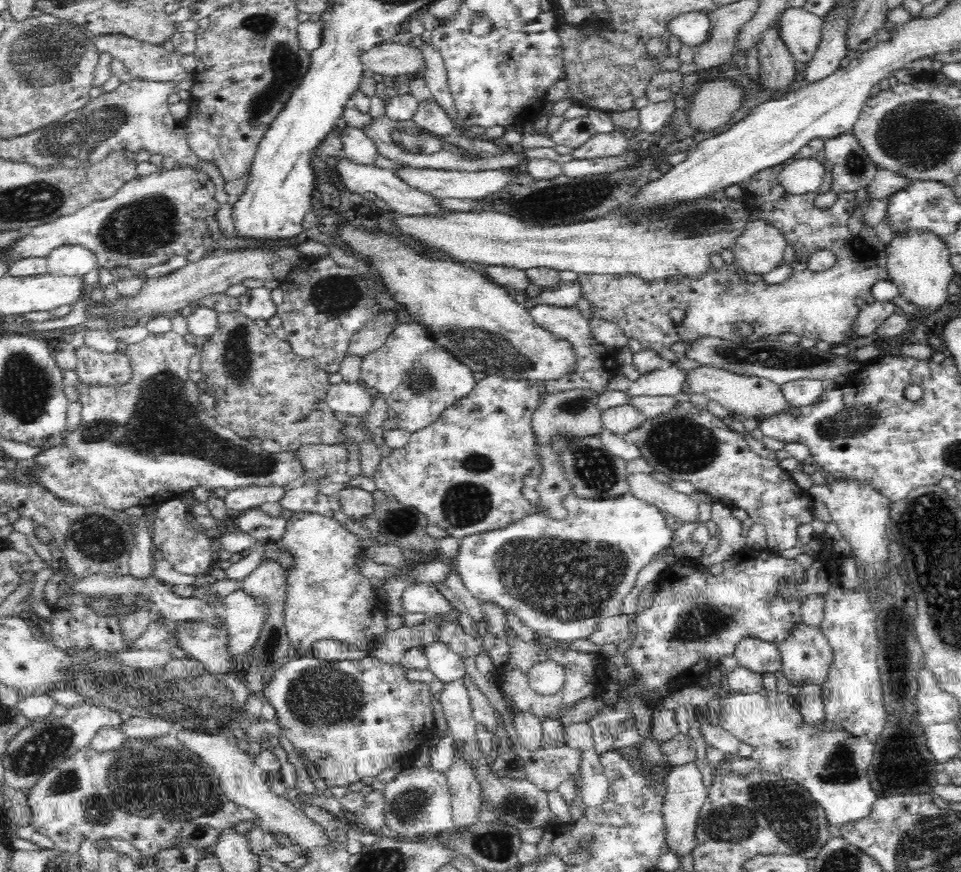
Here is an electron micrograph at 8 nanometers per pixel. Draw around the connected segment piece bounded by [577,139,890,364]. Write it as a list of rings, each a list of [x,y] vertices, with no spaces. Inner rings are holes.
[[[814,139],[804,146],[795,158],[812,158],[825,166],[825,175],[823,183],[814,192],[808,194],[790,194],[781,187],[779,183],[779,172],[782,166],[776,165],[765,168],[749,178],[749,184],[746,187],[748,191],[747,210],[754,217],[770,222],[774,227],[778,227],[780,232],[786,237],[788,245],[795,250],[793,258],[792,276],[780,284],[766,285],[761,274],[748,274],[740,267],[733,264],[724,263],[720,268],[709,266],[701,275],[690,277],[682,273],[676,273],[671,277],[663,279],[645,279],[639,274],[624,273],[619,275],[613,274],[579,274],[581,297],[590,305],[593,317],[602,320],[615,322],[622,332],[628,338],[636,338],[642,344],[641,350],[652,350],[660,358],[670,361],[671,364],[677,360],[678,355],[672,351],[672,344],[678,341],[689,341],[697,339],[702,335],[714,335],[729,341],[736,340],[733,328],[735,322],[746,320],[754,326],[754,334],[751,340],[772,340],[778,339],[782,335],[798,334],[798,336],[813,338],[828,342],[832,348],[838,344],[846,343],[852,339],[852,326],[859,317],[862,306],[874,302],[872,297],[872,287],[880,280],[890,281],[888,269],[884,266],[878,266],[876,263],[875,251],[865,244],[864,241],[854,236],[848,229],[848,220],[852,217],[856,208],[856,191],[839,192],[837,199],[830,208],[820,209],[814,204],[816,196],[830,192],[832,190],[833,172],[832,164],[826,159],[824,151],[825,139]],[[818,250],[831,250],[835,256],[835,264],[822,270],[813,272],[807,267],[808,256]],[[672,310],[682,310],[684,318],[680,322],[672,322],[670,312]]]

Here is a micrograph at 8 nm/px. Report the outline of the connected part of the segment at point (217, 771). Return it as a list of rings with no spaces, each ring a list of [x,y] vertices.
[[[184,728],[177,730],[176,738],[191,751],[194,751],[207,765],[213,769],[214,775],[220,782],[221,791],[232,801],[240,806],[249,808],[261,820],[261,828],[273,833],[284,833],[292,842],[302,848],[328,848],[334,845],[326,827],[316,823],[306,816],[304,808],[294,806],[286,797],[276,795],[270,790],[271,776],[262,772],[253,763],[252,753],[246,753],[238,747],[234,739],[228,738],[217,732],[202,733]]]

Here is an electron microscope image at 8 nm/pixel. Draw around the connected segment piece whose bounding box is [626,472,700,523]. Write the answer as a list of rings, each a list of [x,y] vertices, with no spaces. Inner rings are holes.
[[[627,473],[626,480],[632,496],[660,510],[660,513],[672,514],[683,523],[699,521],[699,504],[691,496],[676,492],[668,484],[654,479],[651,473]]]

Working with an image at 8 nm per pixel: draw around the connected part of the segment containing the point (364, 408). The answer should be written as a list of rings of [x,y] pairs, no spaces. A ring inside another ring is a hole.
[[[340,380],[331,384],[325,394],[326,404],[335,412],[363,416],[369,412],[373,399],[362,383],[350,384]]]

